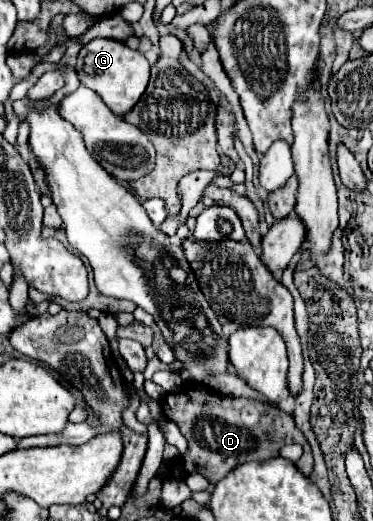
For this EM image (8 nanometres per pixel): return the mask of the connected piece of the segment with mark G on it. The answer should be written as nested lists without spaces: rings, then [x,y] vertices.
[[[97,38],[81,48],[75,68],[81,84],[95,90],[103,98],[103,102],[111,108],[113,114],[123,116],[129,112],[129,108],[137,104],[141,94],[145,92],[151,66],[141,52],[127,48],[125,42],[113,38]]]

